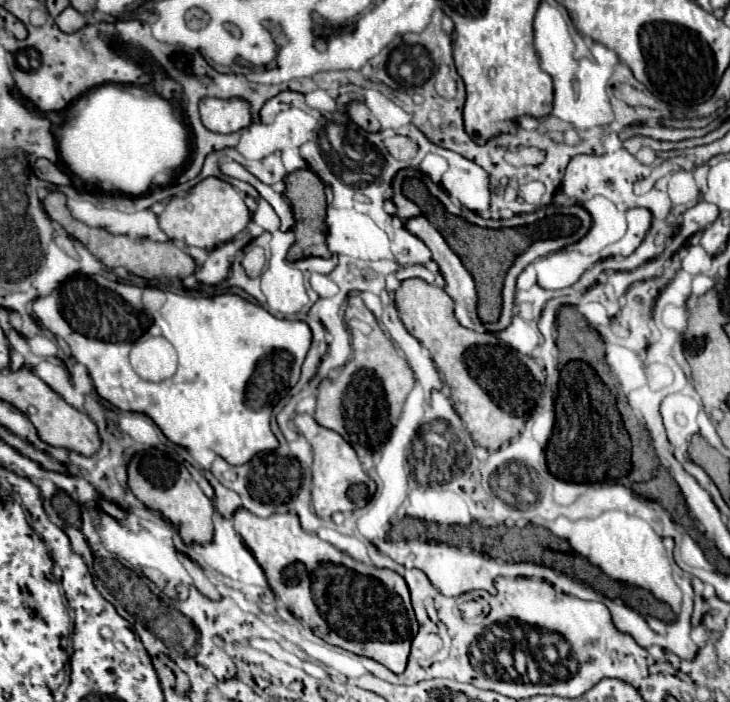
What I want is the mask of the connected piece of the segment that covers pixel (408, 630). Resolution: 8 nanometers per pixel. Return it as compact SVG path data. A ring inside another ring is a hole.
M270 502L270 515L266 519L252 515L246 509L238 509L234 513L234 529L244 539L246 547L254 553L256 561L266 573L268 585L274 595L302 621L306 623L314 635L324 639L330 645L342 647L350 653L370 657L382 665L386 665L394 673L402 673L406 669L406 659L410 653L410 641L418 633L418 621L414 617L410 605L410 593L406 581L390 571L378 569L366 563L352 559L350 555L338 551L334 545L322 541L314 533L306 533L300 527L296 513L280 512L279 507Z

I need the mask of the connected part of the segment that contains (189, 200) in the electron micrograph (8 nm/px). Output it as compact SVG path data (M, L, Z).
M208 177L183 197L175 197L166 205L162 215L158 215L160 229L168 235L168 239L202 249L214 249L220 243L236 237L240 231L246 229L248 221L250 211L244 205L242 195L230 183L216 177Z

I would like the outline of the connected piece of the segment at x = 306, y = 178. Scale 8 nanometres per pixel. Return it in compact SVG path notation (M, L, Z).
M298 169L290 175L286 175L284 183L286 183L284 195L288 197L292 211L294 211L294 219L296 219L294 229L292 229L294 235L296 235L296 241L288 251L288 259L298 261L298 259L312 257L312 255L314 257L330 257L330 251L326 247L326 223L324 223L324 217L326 217L324 183L310 169Z

